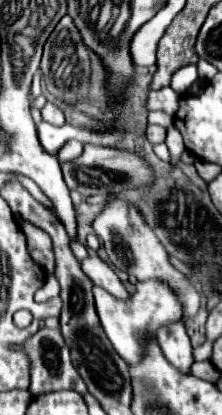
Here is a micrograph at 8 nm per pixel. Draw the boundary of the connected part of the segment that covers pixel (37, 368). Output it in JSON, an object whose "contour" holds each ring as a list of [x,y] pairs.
{"contour":[[[46,327],[38,329],[38,333],[34,333],[30,341],[22,345],[22,349],[30,359],[30,393],[32,395],[64,391],[64,389],[72,389],[82,395],[86,393],[86,383],[82,381],[82,377],[78,375],[78,371],[74,369],[70,361],[70,349],[62,339],[60,329],[46,329]]]}

